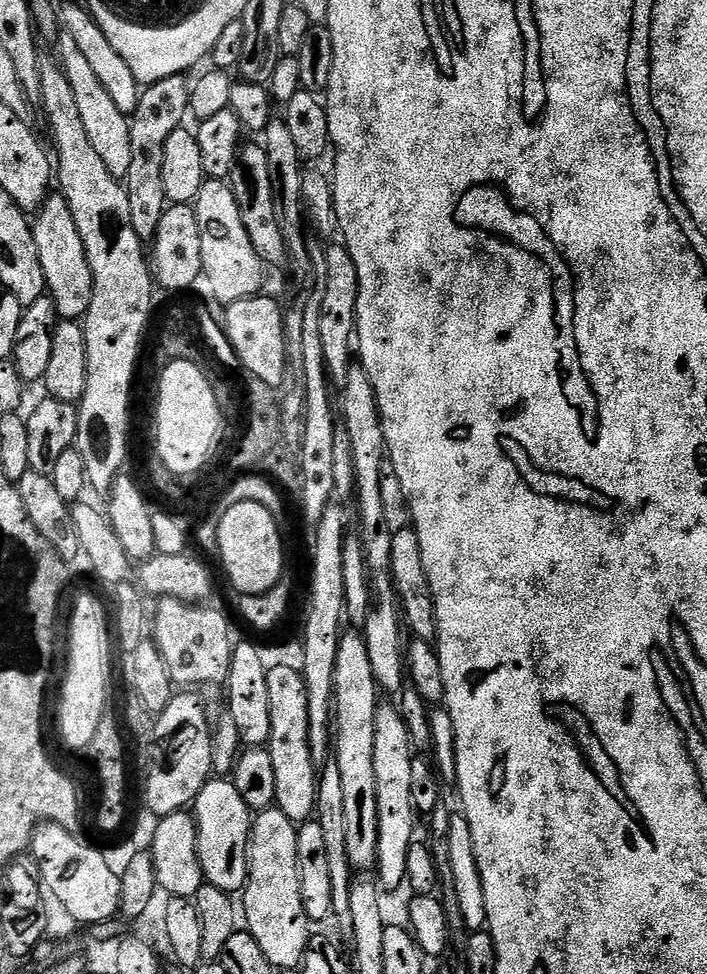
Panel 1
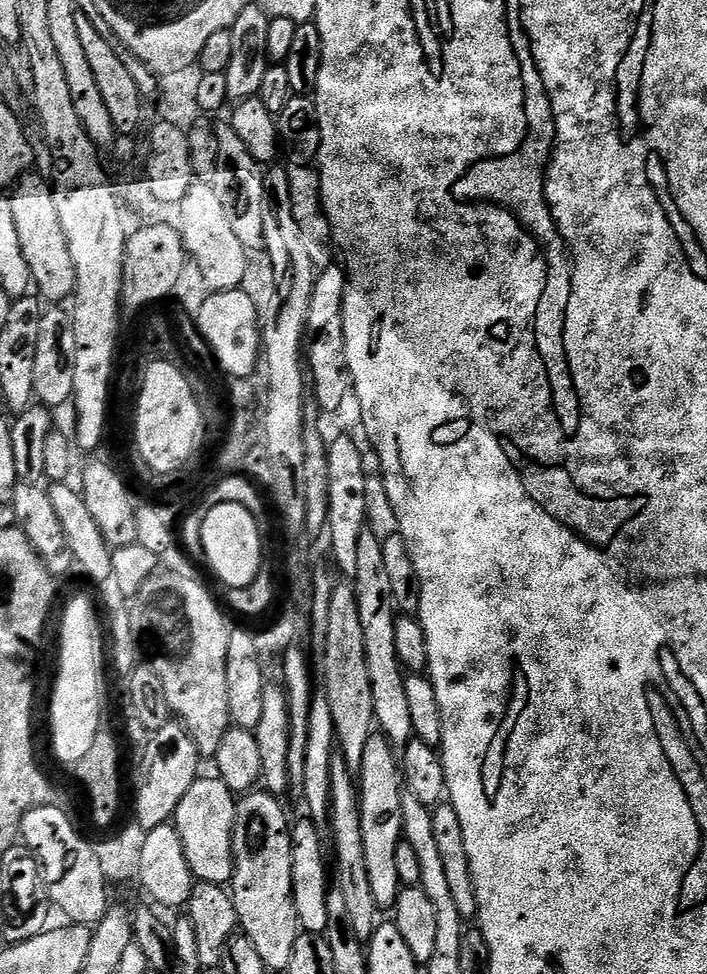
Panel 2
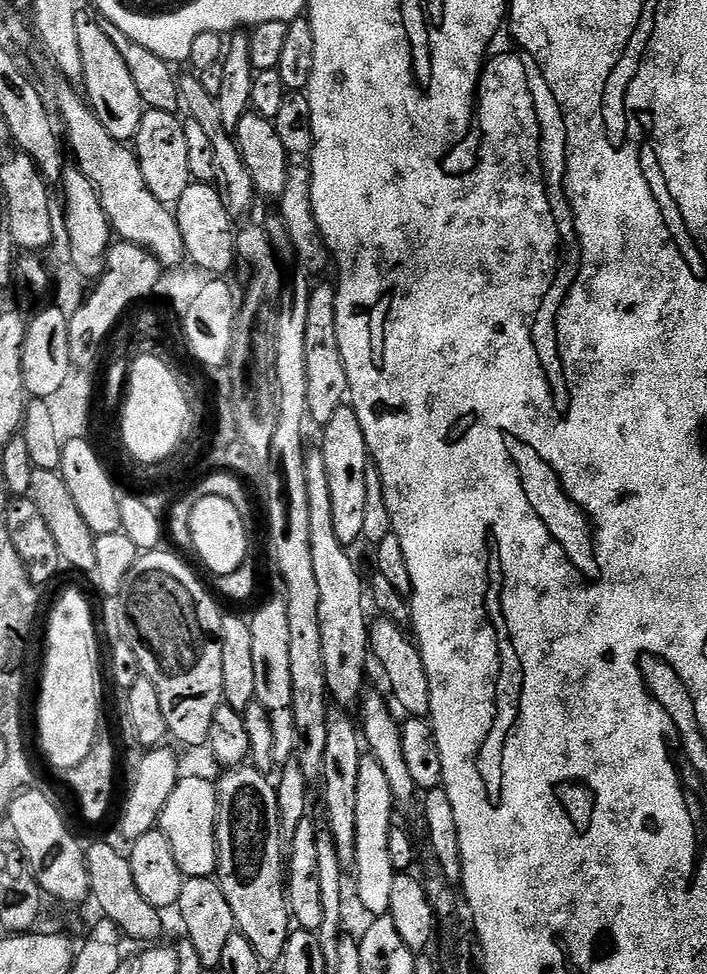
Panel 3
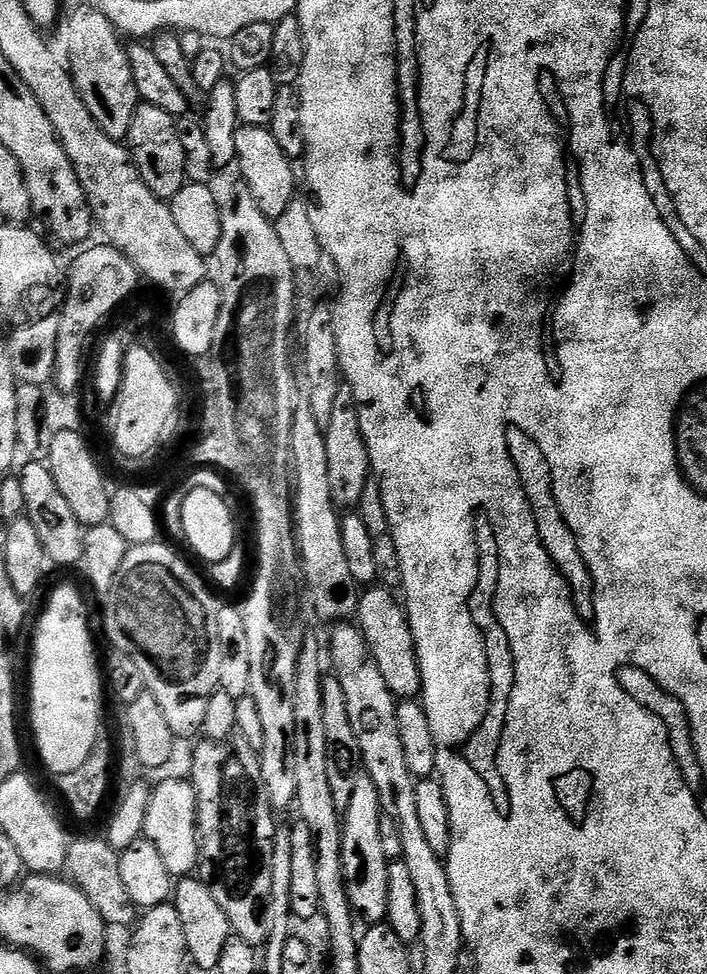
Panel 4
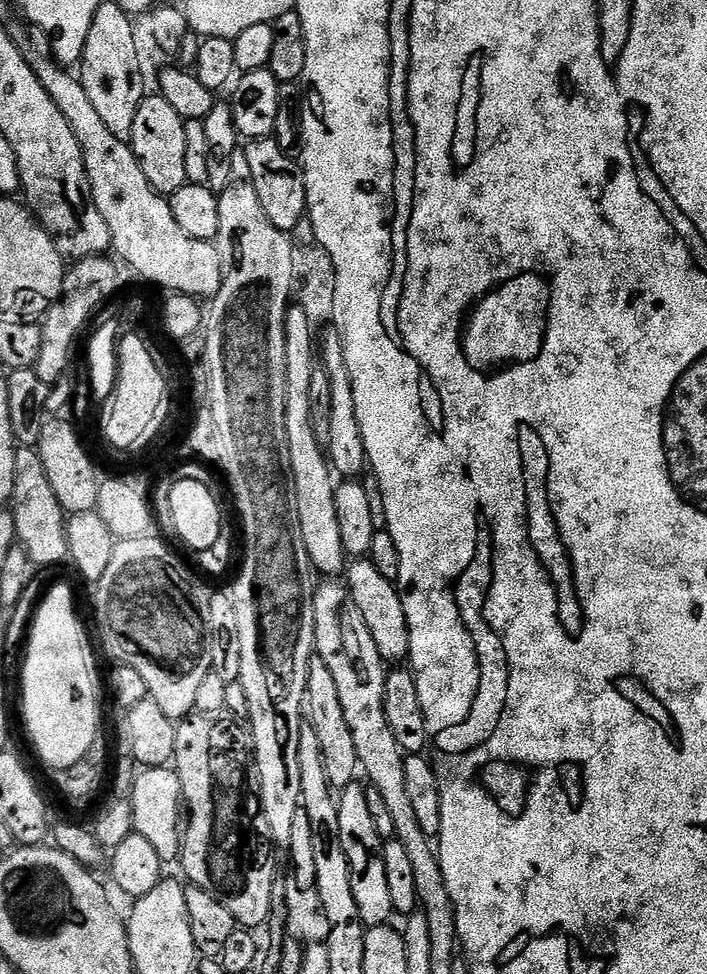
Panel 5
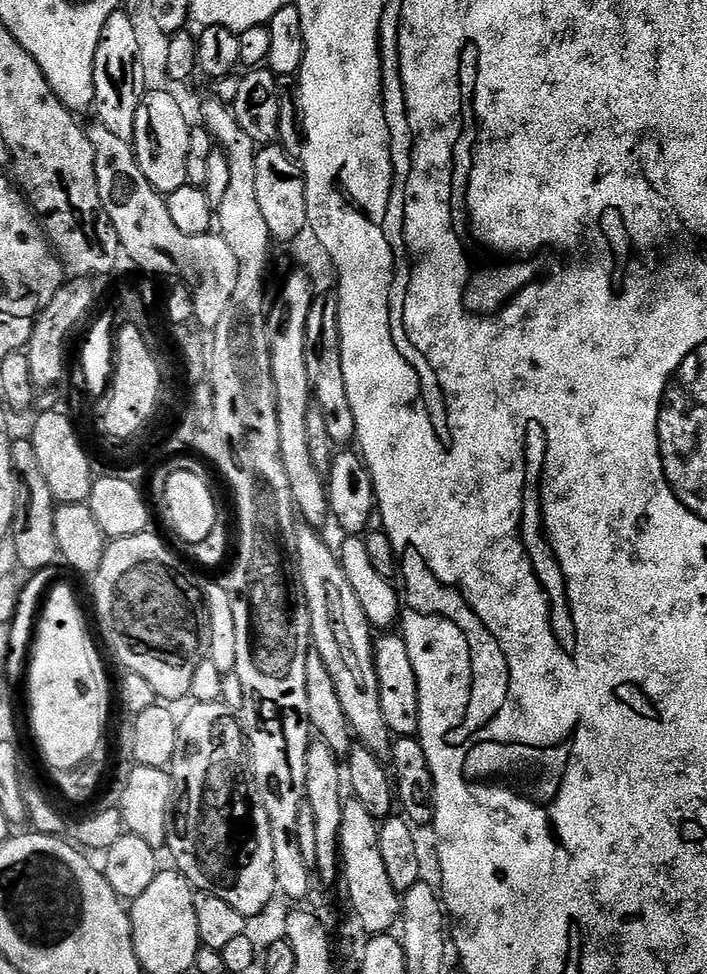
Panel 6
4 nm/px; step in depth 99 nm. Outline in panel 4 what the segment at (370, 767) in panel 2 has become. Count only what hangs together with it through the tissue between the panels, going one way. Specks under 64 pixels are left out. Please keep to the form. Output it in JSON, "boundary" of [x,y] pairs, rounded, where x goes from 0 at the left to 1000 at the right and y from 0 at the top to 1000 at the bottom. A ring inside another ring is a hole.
{"boundary":[[[511,795],[501,807],[495,828],[484,835],[484,887],[487,905],[498,931],[516,946],[537,947],[549,938],[549,888],[546,877],[540,877],[540,859],[535,848],[540,831],[535,810],[519,795]]]}

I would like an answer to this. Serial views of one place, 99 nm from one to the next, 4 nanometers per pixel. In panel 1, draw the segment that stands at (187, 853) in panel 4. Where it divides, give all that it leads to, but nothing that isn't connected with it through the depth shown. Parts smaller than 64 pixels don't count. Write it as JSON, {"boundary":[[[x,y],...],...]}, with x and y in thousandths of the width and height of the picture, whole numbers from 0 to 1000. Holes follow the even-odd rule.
{"boundary":[[[301,799],[280,815],[274,826],[280,852],[280,885],[293,907],[324,918],[344,917],[351,908],[351,869],[356,866],[358,834],[322,799]]]}

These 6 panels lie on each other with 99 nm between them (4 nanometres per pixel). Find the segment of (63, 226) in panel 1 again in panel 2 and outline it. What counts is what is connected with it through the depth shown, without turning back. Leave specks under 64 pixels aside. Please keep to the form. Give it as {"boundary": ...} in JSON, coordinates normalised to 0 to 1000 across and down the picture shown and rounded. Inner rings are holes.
{"boundary":[[[41,176],[23,186],[14,204],[20,232],[25,235],[25,253],[31,253],[31,265],[37,265],[37,273],[42,273],[50,299],[64,309],[91,310],[95,304],[98,307],[107,299],[107,278],[105,265],[99,265],[99,248],[93,248],[93,236],[88,236],[82,207],[76,207],[72,188],[52,176]]]}

